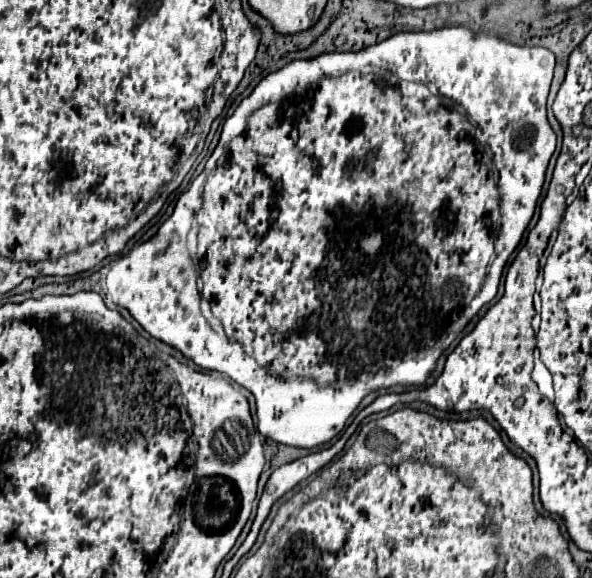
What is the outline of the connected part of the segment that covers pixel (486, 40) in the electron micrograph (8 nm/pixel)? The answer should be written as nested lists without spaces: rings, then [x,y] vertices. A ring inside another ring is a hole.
[[[454,26],[454,28],[442,28],[442,30],[434,30],[434,32],[398,32],[398,34],[394,34],[394,36],[390,36],[390,38],[388,38],[388,40],[384,40],[384,42],[380,42],[380,44],[374,44],[374,46],[370,46],[370,48],[364,48],[364,50],[360,50],[360,52],[334,52],[334,54],[322,54],[322,56],[318,56],[318,58],[314,58],[314,60],[296,60],[296,62],[292,62],[292,64],[288,64],[288,66],[284,66],[284,68],[282,68],[282,70],[278,70],[278,72],[272,72],[272,74],[268,74],[268,76],[266,76],[266,78],[264,78],[264,80],[262,80],[262,82],[260,82],[260,84],[258,84],[258,86],[256,86],[256,90],[254,90],[254,92],[252,92],[252,94],[250,94],[250,96],[248,96],[248,98],[244,98],[244,100],[242,100],[242,104],[240,104],[240,106],[238,106],[238,108],[236,108],[236,110],[235,110],[235,111],[234,111],[234,113],[233,113],[233,114],[232,114],[232,116],[230,116],[230,117],[229,117],[229,118],[227,118],[227,119],[226,119],[226,120],[225,120],[225,122],[224,122],[224,124],[223,124],[223,126],[222,126],[222,132],[221,132],[221,135],[220,135],[220,139],[219,139],[219,142],[218,142],[218,146],[216,146],[216,148],[215,148],[215,149],[214,149],[214,151],[213,151],[213,153],[212,153],[212,155],[211,155],[211,156],[210,156],[210,158],[209,158],[209,159],[208,159],[208,160],[207,160],[207,162],[206,162],[206,165],[205,165],[205,169],[204,169],[204,170],[203,170],[203,172],[202,172],[202,173],[201,173],[201,174],[199,174],[199,175],[198,175],[198,176],[197,176],[197,177],[196,177],[196,178],[195,178],[195,179],[194,179],[194,180],[193,180],[193,181],[192,181],[192,182],[191,182],[191,185],[189,185],[189,187],[188,187],[188,188],[189,188],[189,189],[188,189],[188,190],[186,190],[186,191],[185,191],[185,192],[184,192],[184,193],[182,193],[182,194],[181,194],[181,195],[180,195],[180,196],[179,196],[179,198],[178,198],[178,200],[177,200],[177,202],[176,202],[176,208],[174,208],[174,214],[172,214],[172,216],[170,216],[170,218],[168,218],[168,222],[166,222],[166,224],[164,224],[164,226],[160,226],[160,230],[158,230],[158,234],[156,234],[156,236],[154,236],[154,238],[150,238],[150,240],[148,240],[148,242],[144,242],[144,244],[138,244],[138,246],[134,246],[134,248],[132,248],[132,250],[130,250],[130,252],[128,252],[128,254],[124,254],[124,256],[120,256],[120,258],[116,258],[116,260],[112,260],[112,262],[110,262],[110,272],[108,272],[108,276],[106,276],[106,292],[108,292],[108,294],[110,294],[110,298],[112,298],[112,302],[114,302],[114,304],[116,304],[116,306],[120,306],[120,308],[126,308],[126,310],[128,310],[128,312],[130,312],[130,314],[132,314],[132,318],[134,318],[134,320],[136,320],[136,322],[138,322],[138,324],[140,324],[140,326],[142,326],[142,328],[144,328],[144,330],[146,330],[146,332],[148,332],[148,334],[150,334],[150,336],[152,336],[152,338],[158,338],[158,340],[162,340],[162,342],[164,342],[164,344],[168,344],[168,346],[172,346],[172,348],[176,348],[176,350],[178,350],[178,352],[182,352],[182,354],[184,354],[184,356],[186,356],[186,358],[190,358],[190,360],[192,360],[192,362],[194,362],[194,364],[196,364],[196,366],[200,366],[200,368],[204,368],[204,370],[216,370],[216,372],[222,372],[222,374],[226,374],[226,376],[230,376],[230,378],[232,378],[232,380],[234,380],[234,382],[238,382],[238,384],[240,384],[240,386],[244,386],[244,388],[246,388],[246,390],[250,390],[250,392],[252,392],[252,394],[254,394],[254,398],[256,398],[256,406],[258,406],[258,430],[260,430],[260,434],[262,434],[262,436],[266,436],[266,438],[272,438],[272,440],[276,440],[276,442],[280,442],[280,444],[286,444],[286,446],[298,446],[298,448],[314,448],[314,446],[320,446],[320,444],[324,444],[324,442],[330,442],[330,440],[332,440],[332,438],[334,438],[334,436],[336,436],[336,434],[338,434],[338,432],[340,432],[340,430],[342,430],[342,428],[344,428],[344,424],[346,424],[346,420],[348,420],[348,416],[350,416],[350,414],[352,414],[352,412],[354,412],[354,410],[356,410],[356,406],[358,406],[358,404],[360,404],[360,400],[362,400],[362,398],[364,398],[364,396],[366,396],[366,394],[370,394],[370,392],[376,392],[376,390],[382,390],[382,388],[390,388],[390,386],[394,386],[394,384],[424,384],[424,382],[426,382],[426,378],[428,378],[428,376],[430,376],[430,372],[432,372],[432,370],[434,370],[434,364],[436,364],[436,360],[438,360],[438,356],[440,356],[440,354],[442,354],[442,352],[444,352],[444,351],[445,351],[445,350],[446,350],[446,349],[447,349],[447,348],[448,348],[448,346],[449,346],[449,345],[450,345],[450,342],[452,342],[452,340],[454,340],[454,338],[456,338],[456,336],[458,336],[458,334],[460,334],[460,332],[462,332],[462,330],[464,330],[464,326],[466,326],[466,324],[468,324],[468,322],[470,322],[470,320],[472,320],[472,316],[476,316],[476,314],[478,314],[478,310],[480,310],[480,308],[482,308],[482,306],[484,306],[484,304],[486,304],[486,302],[490,302],[490,300],[492,300],[492,298],[494,298],[494,296],[496,296],[496,292],[498,292],[498,282],[500,282],[500,276],[502,276],[502,270],[504,270],[504,266],[506,266],[506,260],[508,260],[508,258],[510,258],[510,254],[512,254],[512,252],[514,252],[514,250],[516,250],[516,246],[518,246],[518,244],[520,244],[520,240],[522,240],[522,234],[524,234],[524,230],[526,230],[526,228],[528,228],[528,224],[530,224],[530,220],[532,220],[532,216],[534,216],[534,210],[536,210],[536,202],[538,202],[538,198],[540,198],[540,192],[542,192],[542,184],[544,184],[544,176],[546,176],[546,168],[548,168],[548,162],[550,162],[550,158],[552,158],[552,154],[554,154],[554,148],[556,148],[556,134],[554,134],[554,132],[552,132],[552,128],[550,128],[550,124],[548,124],[548,118],[546,118],[546,98],[548,98],[548,90],[550,90],[550,82],[552,82],[552,72],[554,72],[554,54],[552,54],[552,52],[550,52],[550,50],[546,50],[546,48],[528,48],[528,46],[516,46],[516,44],[512,44],[512,42],[506,42],[506,40],[502,40],[502,38],[498,38],[498,36],[492,36],[492,34],[484,34],[484,32],[478,32],[478,34],[476,34],[476,32],[472,32],[472,30],[470,30],[470,28],[464,28],[464,26]],[[428,86],[434,86],[434,88],[436,88],[436,90],[438,90],[438,94],[434,94],[434,92],[432,92],[432,90],[430,90],[430,88],[428,88]],[[494,164],[496,164],[496,170],[498,170],[498,172],[500,172],[500,180],[498,180],[498,182],[494,182],[494,178],[492,178],[492,168],[494,168]],[[372,232],[378,232],[378,234],[382,234],[382,244],[380,244],[380,248],[378,248],[378,250],[376,250],[376,252],[374,252],[374,254],[368,254],[368,252],[366,252],[366,250],[364,250],[364,248],[362,248],[362,240],[364,240],[364,238],[368,238],[368,236],[370,236],[370,234],[372,234]],[[338,254],[342,254],[342,264],[336,264],[336,262],[334,262],[334,260],[336,260],[336,256],[338,256]],[[324,276],[326,276],[326,278],[330,278],[330,276],[332,276],[332,280],[330,280],[330,282],[332,282],[332,284],[322,284],[322,278],[324,278]],[[200,278],[202,278],[202,282],[204,282],[204,288],[202,288],[202,292],[204,292],[204,294],[202,294],[202,296],[204,296],[204,298],[208,298],[208,302],[210,302],[210,304],[212,304],[212,312],[214,312],[214,316],[216,316],[216,318],[218,318],[218,320],[222,320],[222,324],[221,324],[221,322],[220,322],[220,325],[221,325],[221,326],[218,326],[218,329],[214,329],[214,328],[213,328],[213,327],[211,327],[211,325],[210,325],[210,324],[208,324],[208,321],[207,321],[207,320],[206,320],[206,318],[205,318],[205,317],[204,317],[204,316],[202,316],[202,312],[201,312],[201,308],[200,308],[200,300],[201,300],[201,298],[203,298],[203,297],[202,297],[202,296],[201,296],[201,293],[200,293],[200,292],[199,292],[199,288],[198,288],[198,287],[197,287],[197,282],[196,282],[196,281],[197,281],[197,280],[199,280],[199,279],[200,279]]]

